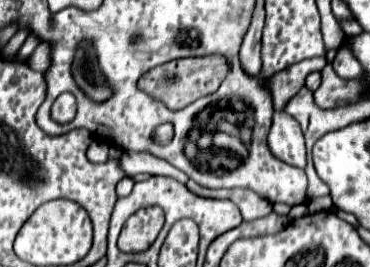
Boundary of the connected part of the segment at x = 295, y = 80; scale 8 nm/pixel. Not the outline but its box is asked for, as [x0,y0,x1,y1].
[271,57,325,109]

